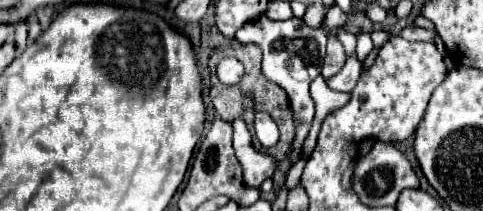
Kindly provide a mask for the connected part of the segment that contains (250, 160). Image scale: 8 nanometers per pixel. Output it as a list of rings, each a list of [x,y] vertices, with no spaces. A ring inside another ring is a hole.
[[[236,118],[232,122],[232,128],[234,128],[234,150],[236,150],[238,162],[242,164],[244,180],[250,186],[260,186],[266,178],[272,178],[276,170],[276,158],[252,146],[248,128],[242,118]]]

